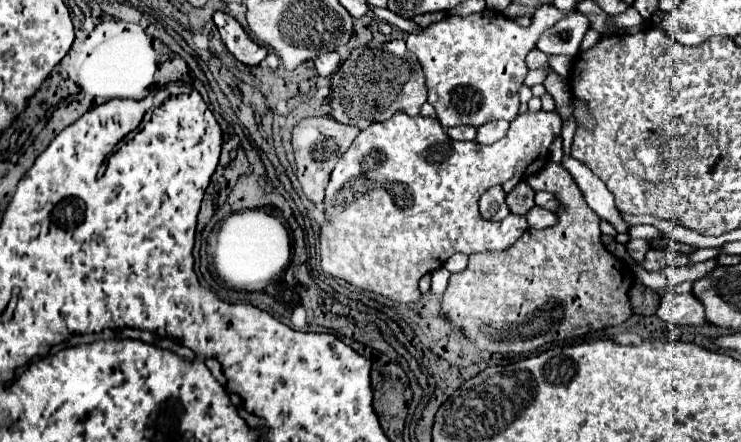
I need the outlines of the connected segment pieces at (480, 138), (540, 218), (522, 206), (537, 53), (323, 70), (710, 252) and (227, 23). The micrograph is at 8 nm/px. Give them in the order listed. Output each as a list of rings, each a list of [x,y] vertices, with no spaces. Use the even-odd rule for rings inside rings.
[[[494,120],[494,122],[488,122],[484,126],[478,128],[478,136],[476,136],[476,142],[478,144],[494,144],[498,140],[502,140],[508,132],[508,122],[506,120]]]
[[[534,206],[530,210],[530,214],[526,214],[526,220],[532,228],[548,228],[548,226],[556,224],[556,216],[550,210],[544,210],[544,208],[538,208],[538,206]]]
[[[520,182],[520,184],[506,196],[506,202],[508,202],[512,214],[522,214],[522,216],[524,216],[524,214],[534,206],[534,190],[532,190],[526,182]]]
[[[534,48],[534,50],[530,50],[530,54],[526,56],[526,64],[528,64],[528,68],[540,68],[542,64],[546,64],[546,54],[544,54],[542,50]]]
[[[326,52],[326,54],[318,56],[318,60],[316,60],[316,72],[320,76],[324,76],[324,78],[330,78],[338,70],[340,62],[342,62],[342,58],[340,58],[338,52]]]
[[[698,248],[690,254],[690,262],[702,262],[702,260],[708,260],[714,256],[718,256],[718,248]]]
[[[214,12],[214,24],[226,44],[226,48],[242,62],[248,66],[256,66],[266,58],[266,48],[256,44],[250,34],[242,28],[242,24],[232,18],[230,14],[224,12]]]

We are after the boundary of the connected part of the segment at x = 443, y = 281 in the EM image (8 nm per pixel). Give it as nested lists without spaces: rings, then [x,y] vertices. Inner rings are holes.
[[[442,266],[442,268],[438,268],[438,270],[434,270],[432,272],[432,292],[434,294],[442,294],[444,292],[444,288],[446,288],[446,284],[448,284],[448,276],[450,276],[450,272]]]

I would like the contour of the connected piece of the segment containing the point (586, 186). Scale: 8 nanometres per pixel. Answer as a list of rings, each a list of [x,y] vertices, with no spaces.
[[[562,156],[562,162],[560,162],[568,172],[570,176],[576,180],[576,184],[580,186],[580,190],[584,192],[586,196],[586,202],[588,206],[604,220],[608,220],[616,232],[626,232],[630,226],[620,218],[620,212],[616,210],[616,204],[614,204],[614,196],[610,194],[610,190],[606,188],[606,184],[602,180],[598,180],[598,176],[594,176],[594,172],[586,166],[582,166],[582,162],[578,162],[576,158],[572,156]]]

